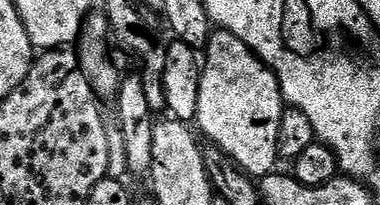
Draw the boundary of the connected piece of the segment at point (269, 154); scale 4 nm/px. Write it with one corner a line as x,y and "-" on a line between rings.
219,29
212,32
207,40
207,48
202,54
199,88
201,96
197,99
197,115
195,116
200,129
198,132
200,134
203,132
212,146
227,154
250,178
262,179
276,172
275,161
280,160
277,151
277,131
281,127
281,115
285,102
275,72
267,68
248,45
241,43
237,35

